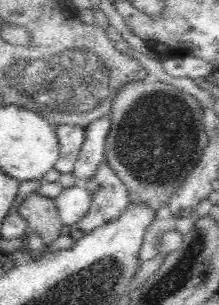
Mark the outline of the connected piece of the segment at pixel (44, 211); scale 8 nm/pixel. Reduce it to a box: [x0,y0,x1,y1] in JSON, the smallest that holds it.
[17,192,64,245]

